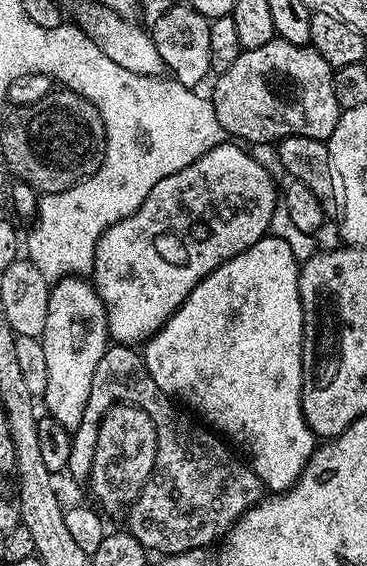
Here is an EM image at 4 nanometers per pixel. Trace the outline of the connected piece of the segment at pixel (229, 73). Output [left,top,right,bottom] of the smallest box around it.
[210,38,342,144]

